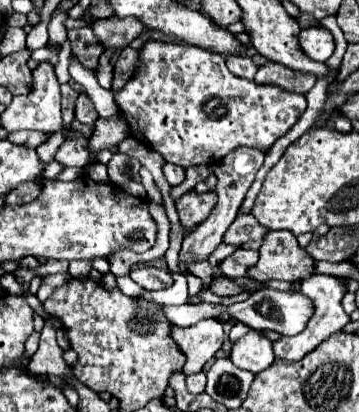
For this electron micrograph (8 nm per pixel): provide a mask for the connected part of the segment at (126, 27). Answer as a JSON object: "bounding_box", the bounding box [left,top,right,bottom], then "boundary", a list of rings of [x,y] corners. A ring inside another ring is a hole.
{"bounding_box":[91,17,143,49],"boundary":[[[109,17],[103,21],[95,21],[95,25],[91,27],[105,47],[121,47],[121,49],[125,49],[143,31],[143,25],[141,21],[137,21],[137,17],[125,17],[125,19]]]}

